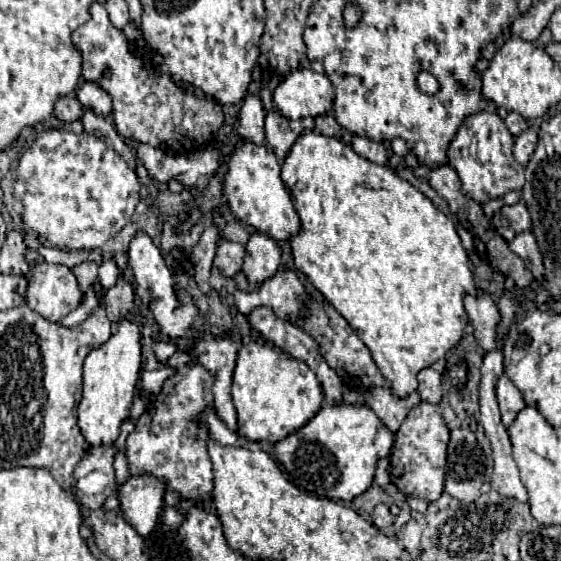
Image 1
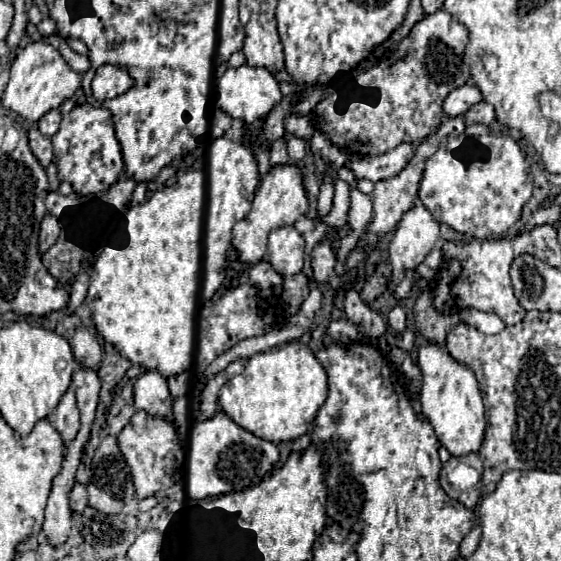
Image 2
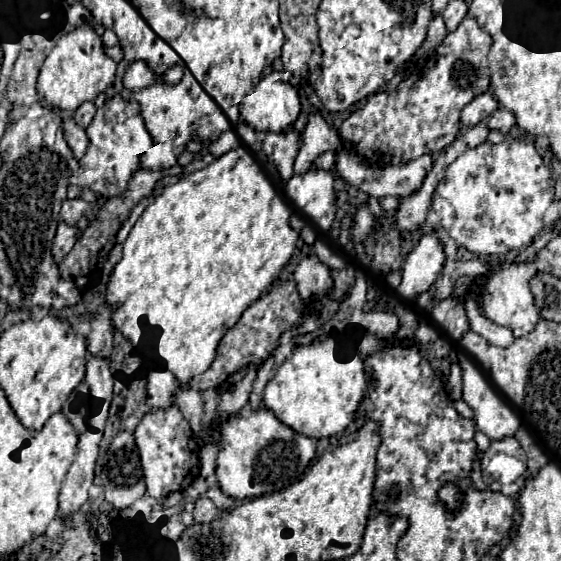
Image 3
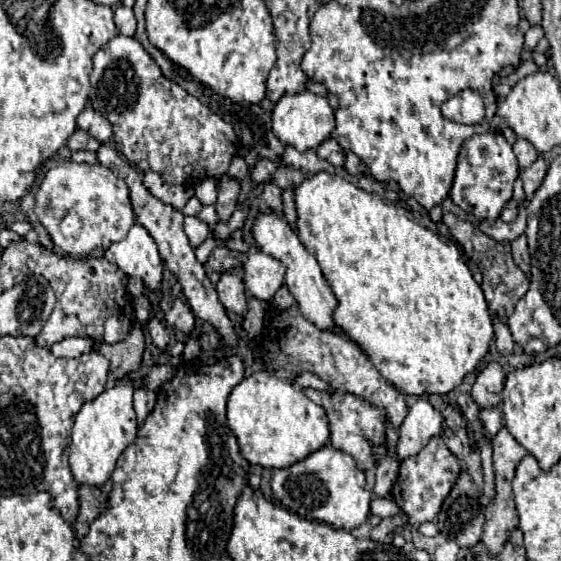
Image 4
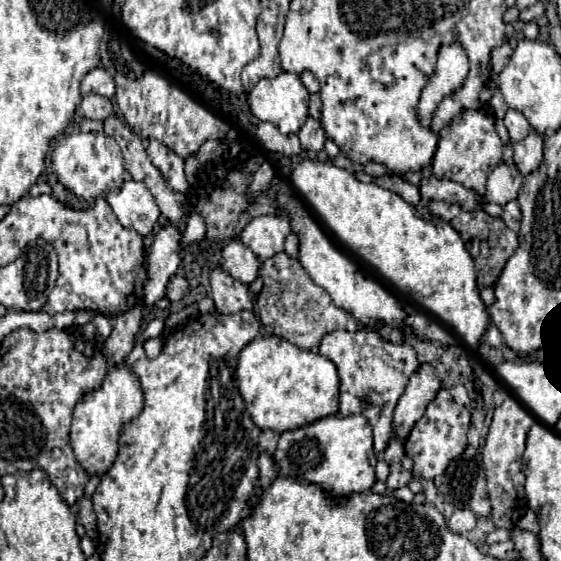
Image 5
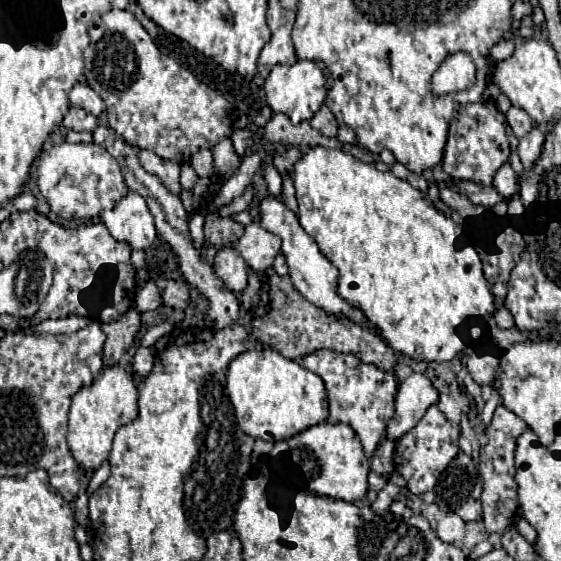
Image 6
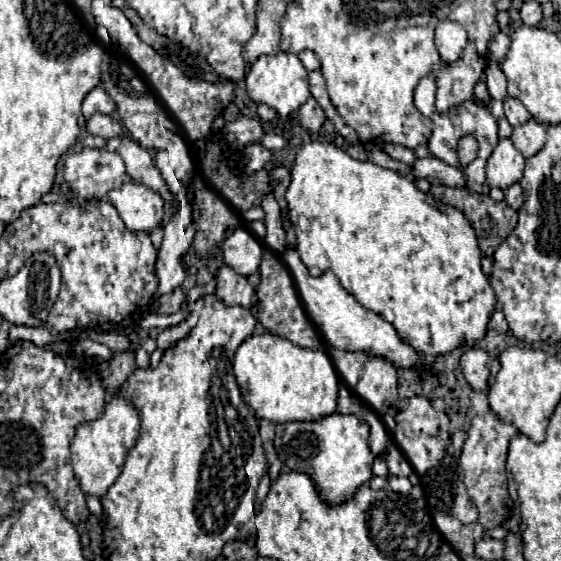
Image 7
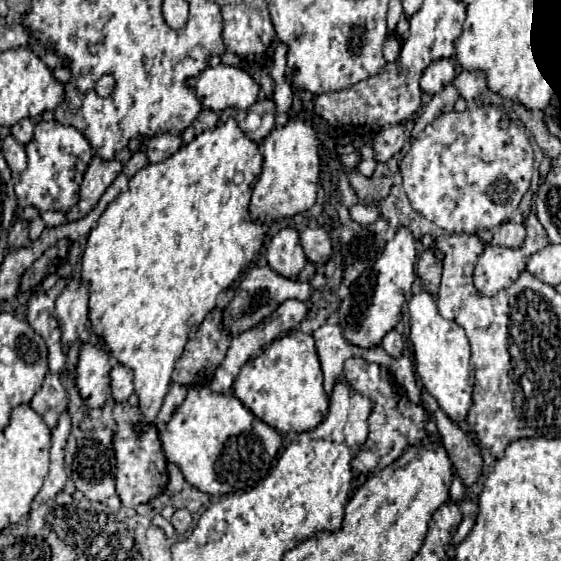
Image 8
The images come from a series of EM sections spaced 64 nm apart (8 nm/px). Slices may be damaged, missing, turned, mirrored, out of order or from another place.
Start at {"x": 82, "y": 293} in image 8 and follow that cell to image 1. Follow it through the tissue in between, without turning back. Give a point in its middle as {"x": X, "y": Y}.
{"x": 485, "y": 316}

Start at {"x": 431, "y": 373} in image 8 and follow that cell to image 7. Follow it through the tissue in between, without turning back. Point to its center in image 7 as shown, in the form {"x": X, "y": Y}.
{"x": 100, "y": 448}

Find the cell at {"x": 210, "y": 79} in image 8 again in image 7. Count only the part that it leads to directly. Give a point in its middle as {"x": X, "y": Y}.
{"x": 279, "y": 80}

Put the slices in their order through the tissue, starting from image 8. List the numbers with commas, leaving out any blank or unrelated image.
8, 1, 3, 2, 4, 6, 5, 7

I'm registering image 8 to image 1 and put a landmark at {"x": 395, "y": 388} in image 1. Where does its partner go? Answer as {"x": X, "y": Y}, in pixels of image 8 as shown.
{"x": 159, "y": 387}

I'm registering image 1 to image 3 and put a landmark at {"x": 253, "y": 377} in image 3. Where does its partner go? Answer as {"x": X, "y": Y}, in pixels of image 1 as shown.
{"x": 336, "y": 380}

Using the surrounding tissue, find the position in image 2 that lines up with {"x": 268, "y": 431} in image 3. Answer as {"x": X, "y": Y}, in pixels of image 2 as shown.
{"x": 226, "y": 433}

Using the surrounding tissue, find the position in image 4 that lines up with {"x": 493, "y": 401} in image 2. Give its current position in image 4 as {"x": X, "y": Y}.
{"x": 63, "y": 425}

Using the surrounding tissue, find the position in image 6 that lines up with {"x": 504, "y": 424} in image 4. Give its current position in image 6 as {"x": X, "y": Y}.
{"x": 503, "y": 394}

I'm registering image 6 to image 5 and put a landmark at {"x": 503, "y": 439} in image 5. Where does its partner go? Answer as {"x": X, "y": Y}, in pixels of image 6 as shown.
{"x": 494, "y": 450}

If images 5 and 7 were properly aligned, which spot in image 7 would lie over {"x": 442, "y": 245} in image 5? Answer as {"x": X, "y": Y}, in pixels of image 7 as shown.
{"x": 445, "y": 227}

